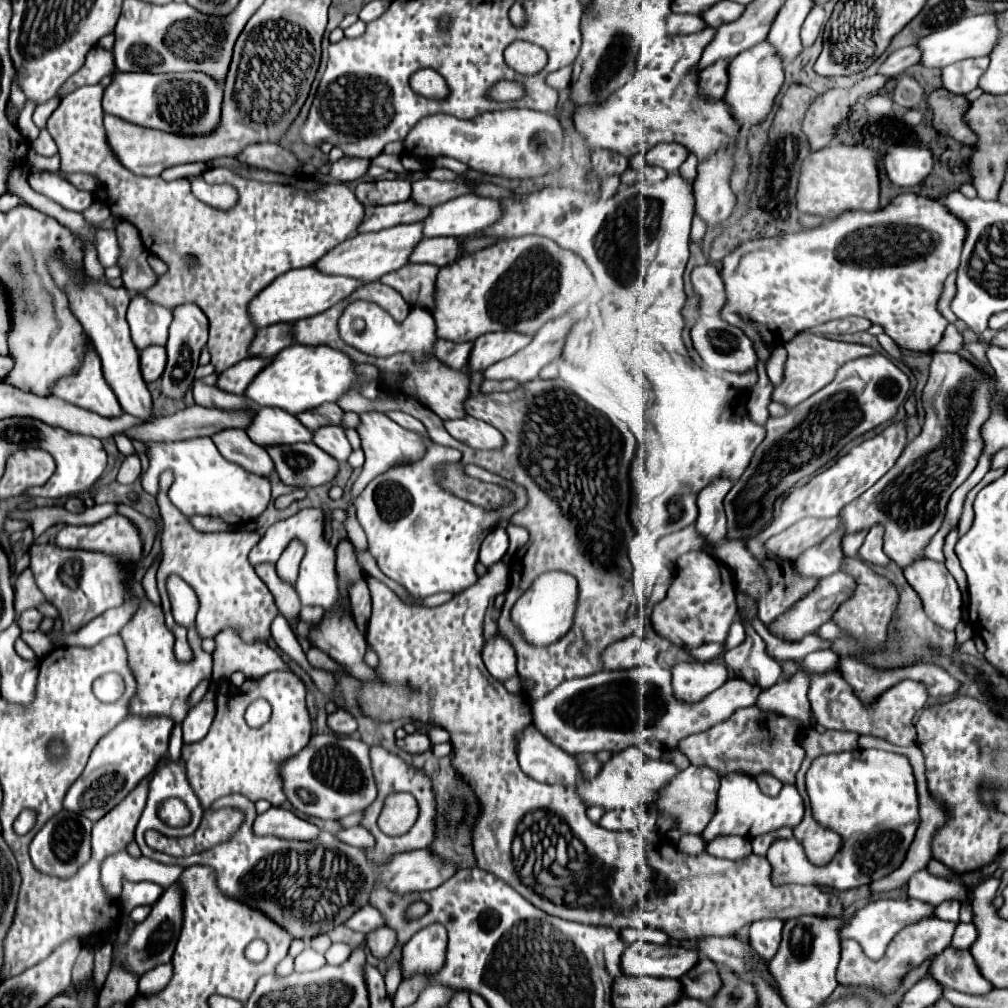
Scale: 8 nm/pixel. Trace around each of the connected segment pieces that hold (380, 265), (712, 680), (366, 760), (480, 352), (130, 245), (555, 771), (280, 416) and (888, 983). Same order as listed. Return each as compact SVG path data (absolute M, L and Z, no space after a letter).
M410 223L410 225L396 225L390 229L382 229L378 233L358 233L354 239L346 239L346 243L340 243L318 263L320 271L334 273L334 275L346 275L354 279L370 279L376 281L382 275L388 275L392 271L398 271L400 267L410 263L410 255L414 253L416 245L424 239L424 223Z
M678 663L672 667L672 685L682 701L700 701L730 679L730 673L720 663Z
M316 733L310 743L284 767L284 791L294 809L320 819L342 819L366 809L378 795L378 785L370 765L370 747L354 737L336 733Z
M518 331L486 333L474 343L474 357L470 357L470 367L474 367L474 371L484 371L492 363L512 357L516 351L530 345L532 339L532 335L524 335Z
M122 221L116 227L118 239L122 239L122 279L124 279L124 287L130 293L142 293L148 291L150 287L154 287L158 283L158 273L148 265L148 251L144 249L138 229L128 223Z
M534 725L520 731L516 753L522 771L532 779L546 783L578 783L582 779L574 757L550 743Z
M262 407L254 415L246 433L258 445L312 441L312 431L306 429L292 413L286 413L284 409L278 407Z
M920 919L918 923L912 923L908 927L904 927L902 931L898 931L898 935L890 941L888 945L888 951L886 955L880 959L880 961L872 961L868 959L858 943L846 939L842 941L842 959L840 959L840 965L838 965L838 973L836 973L836 979L840 985L850 985L850 987L870 987L870 989L876 989L880 995L890 995L894 993L902 979L920 963L924 963L926 959L932 959L936 955L940 955L948 945L950 945L950 939L952 939L952 933L954 933L954 927L956 923L950 923L950 921L942 921L942 919Z

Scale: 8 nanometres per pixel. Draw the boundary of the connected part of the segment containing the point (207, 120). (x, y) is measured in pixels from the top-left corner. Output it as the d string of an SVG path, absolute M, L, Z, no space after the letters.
M120 72L114 73L112 83L104 91L102 99L104 113L122 117L128 123L148 127L148 129L158 129L158 131L168 131L174 135L208 135L216 131L220 125L220 109L222 109L222 91L214 79L208 75L198 75L198 73L162 73L162 75L152 75L144 72Z

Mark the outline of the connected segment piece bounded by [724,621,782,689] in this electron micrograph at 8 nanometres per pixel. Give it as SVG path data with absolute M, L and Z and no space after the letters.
M744 621L746 641L724 653L726 665L736 673L736 677L744 679L750 685L760 689L770 689L778 683L782 669L776 659L772 659L766 651L764 639Z

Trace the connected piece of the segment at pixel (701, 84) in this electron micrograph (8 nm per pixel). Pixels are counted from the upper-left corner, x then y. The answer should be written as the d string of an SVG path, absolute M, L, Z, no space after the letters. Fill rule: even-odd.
M720 61L708 69L704 69L698 77L698 93L702 99L710 101L718 101L722 99L722 95L726 93L726 83L728 83L728 75L726 75L726 61Z

